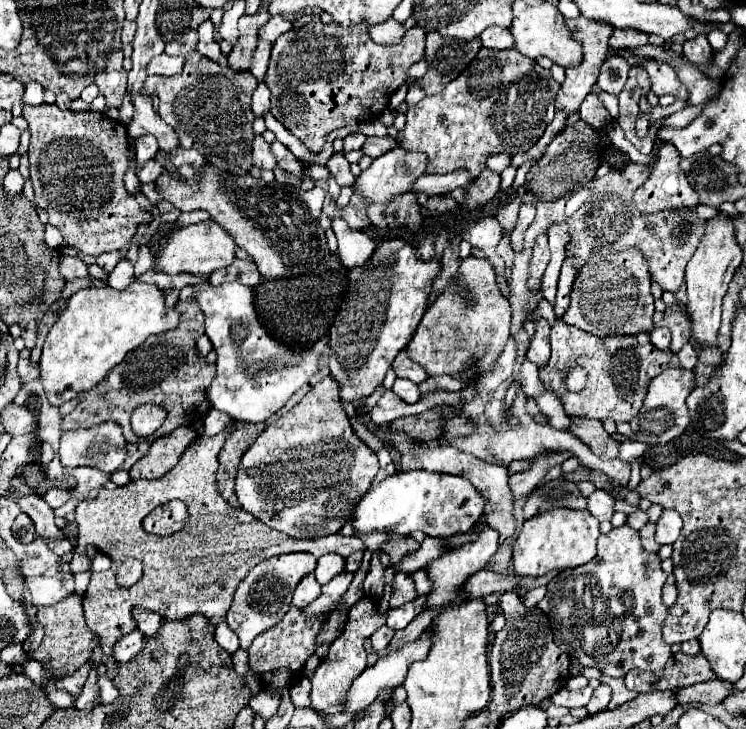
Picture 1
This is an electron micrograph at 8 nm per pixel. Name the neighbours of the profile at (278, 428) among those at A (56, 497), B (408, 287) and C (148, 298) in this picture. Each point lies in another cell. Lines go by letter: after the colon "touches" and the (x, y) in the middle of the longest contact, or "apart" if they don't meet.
A: apart
B: touches (338, 387)
C: apart

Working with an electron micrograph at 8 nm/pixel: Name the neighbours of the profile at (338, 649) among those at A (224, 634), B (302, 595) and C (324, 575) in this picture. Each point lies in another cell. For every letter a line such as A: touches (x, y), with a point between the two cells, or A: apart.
A: apart
B: apart
C: apart

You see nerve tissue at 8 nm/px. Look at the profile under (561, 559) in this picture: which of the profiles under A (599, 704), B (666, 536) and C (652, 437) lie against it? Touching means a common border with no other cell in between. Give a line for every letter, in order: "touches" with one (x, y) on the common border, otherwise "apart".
A: apart
B: apart
C: apart

